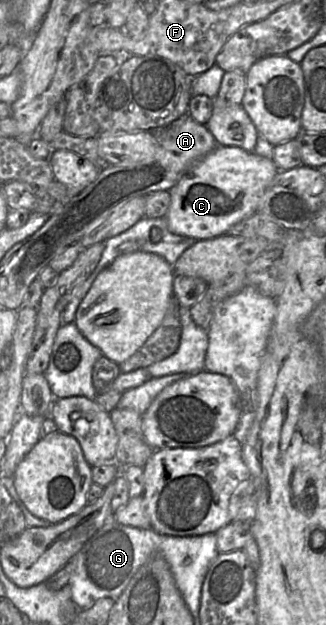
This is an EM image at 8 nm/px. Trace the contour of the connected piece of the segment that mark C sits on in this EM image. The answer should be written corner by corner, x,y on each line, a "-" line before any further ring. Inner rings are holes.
218,145
170,189
171,203
165,215
169,230
195,240
225,235
234,224
258,210
265,191
278,172
273,159
240,147

